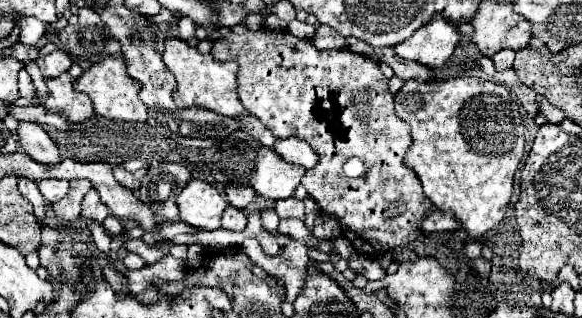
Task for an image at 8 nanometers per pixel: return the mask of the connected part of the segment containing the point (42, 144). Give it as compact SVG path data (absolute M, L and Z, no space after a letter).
M21 121L19 127L17 127L17 135L19 135L19 143L21 143L23 151L29 157L33 157L35 161L39 161L43 165L55 165L55 163L61 161L55 143L43 131L41 125Z

